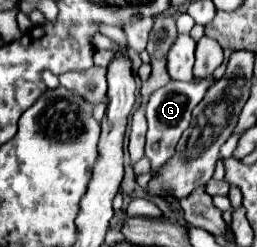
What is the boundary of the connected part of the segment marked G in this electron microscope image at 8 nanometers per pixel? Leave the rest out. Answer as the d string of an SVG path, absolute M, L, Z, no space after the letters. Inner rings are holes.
M169 82L163 88L155 90L149 96L147 102L147 122L149 122L149 132L147 132L147 144L145 144L145 156L151 162L151 174L153 178L157 176L159 168L163 168L167 164L167 160L173 158L175 154L175 146L183 134L183 130L189 126L191 122L191 110L201 102L201 98L205 96L209 88L209 82L197 82L197 84L181 84L181 82Z

